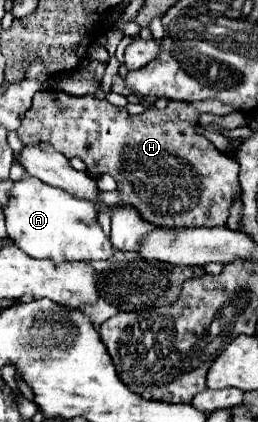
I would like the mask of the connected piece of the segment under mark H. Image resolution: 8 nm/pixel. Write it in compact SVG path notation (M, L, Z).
M38 91L34 95L32 107L22 119L18 127L18 137L24 145L50 143L56 151L64 153L68 159L78 157L86 163L86 169L92 177L100 177L104 173L112 175L122 191L124 199L120 203L134 205L142 217L154 225L164 227L222 227L228 221L230 207L234 199L240 199L242 189L238 181L238 161L232 155L226 155L214 147L204 135L198 135L198 117L202 113L230 113L230 105L222 105L220 101L194 101L180 103L170 101L166 109L150 107L142 115L130 115L126 109L114 107L106 99L98 99L96 95L68 95L64 91Z

